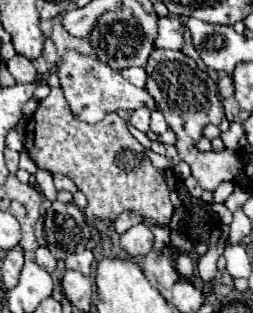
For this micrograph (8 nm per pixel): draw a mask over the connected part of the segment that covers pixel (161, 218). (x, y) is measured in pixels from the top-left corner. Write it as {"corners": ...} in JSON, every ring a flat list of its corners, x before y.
{"corners":[[53,87,49,97,39,101,37,111,33,113,33,117,29,119,29,123,25,127,25,151,29,153,29,157,33,159,33,163,39,169,47,169,49,173,67,175,77,185,77,189,83,191,83,195,87,197,87,207,83,213,85,213,87,221,97,231,105,231,109,227,109,223,113,223,123,211,133,211,133,213,141,215,143,223,147,223,147,225,167,227,171,221,173,203,169,199,167,183,165,183,161,171,153,167,151,159,145,153,145,147,129,133,127,121,123,121,117,113,107,113,105,119,101,119,93,125,85,123,69,109,63,89]]}

